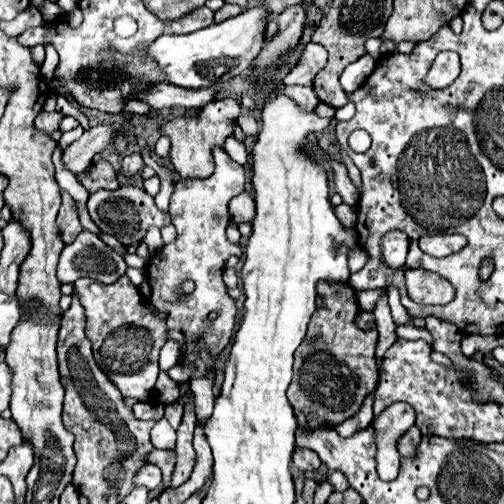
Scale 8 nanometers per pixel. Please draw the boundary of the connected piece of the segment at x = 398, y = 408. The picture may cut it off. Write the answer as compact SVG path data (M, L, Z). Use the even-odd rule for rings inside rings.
M396 403L384 409L372 421L376 433L376 471L382 481L392 481L400 469L400 453L396 449L398 439L414 425L414 413L410 405Z

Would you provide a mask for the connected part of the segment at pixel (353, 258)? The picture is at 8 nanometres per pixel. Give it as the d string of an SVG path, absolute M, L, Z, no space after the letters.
M352 249L348 253L348 269L354 273L356 269L362 269L362 265L366 263L366 255L364 255L364 249Z

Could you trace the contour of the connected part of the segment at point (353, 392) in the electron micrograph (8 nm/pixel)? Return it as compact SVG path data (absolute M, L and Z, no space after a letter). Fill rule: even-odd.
M320 281L316 293L322 299L322 307L314 311L306 339L296 349L294 377L288 387L288 401L298 419L298 427L304 431L340 425L358 413L364 399L378 385L378 331L376 327L360 329L356 325L356 315L360 313L356 291L348 283Z

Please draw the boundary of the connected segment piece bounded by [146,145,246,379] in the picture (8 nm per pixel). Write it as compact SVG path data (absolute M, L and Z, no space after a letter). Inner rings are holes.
M216 145L212 149L214 155L214 163L216 163L216 171L208 177L208 179L178 179L174 185L174 193L170 197L170 209L168 213L172 215L172 225L176 227L178 235L176 241L172 245L162 247L162 251L158 251L156 255L152 255L152 259L146 265L146 277L152 289L150 295L150 303L156 309L168 309L168 319L166 319L166 335L170 341L176 341L180 347L180 361L178 365L194 365L194 373L190 375L190 379L194 377L206 377L208 371L214 371L216 359L222 353L222 349L230 343L232 335L234 335L234 321L236 321L236 301L228 295L228 287L222 281L222 269L228 261L230 255L242 255L242 247L234 245L228 241L226 237L226 227L230 223L230 213L228 213L228 203L232 197L236 197L238 193L244 191L246 187L246 173L244 167L238 165L236 161L230 159L230 155L226 153L224 147ZM184 281L194 281L194 293L188 297L176 297L176 285L184 283ZM208 313L216 313L216 319L208 319ZM204 341L204 345L200 347L198 343ZM200 349L206 349L210 353L210 361L204 361L200 357Z

